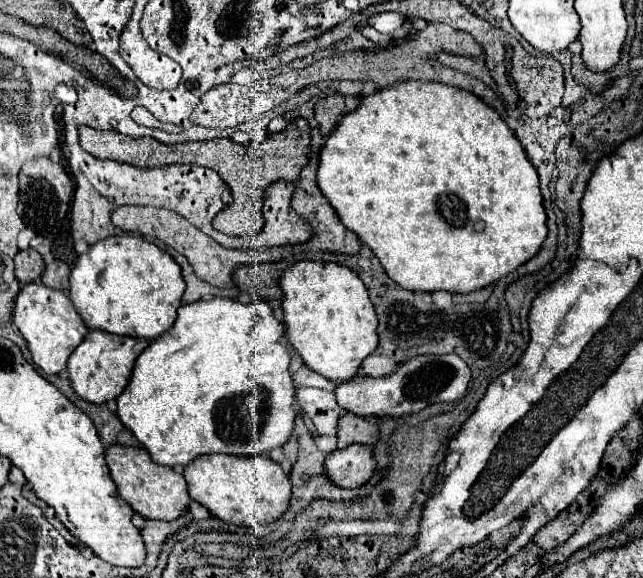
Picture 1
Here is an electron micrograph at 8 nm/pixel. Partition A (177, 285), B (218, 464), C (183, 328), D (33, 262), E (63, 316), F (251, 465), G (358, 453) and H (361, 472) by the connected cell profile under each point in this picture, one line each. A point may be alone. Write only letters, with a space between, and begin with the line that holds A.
A
B F
C
D
E
G H

